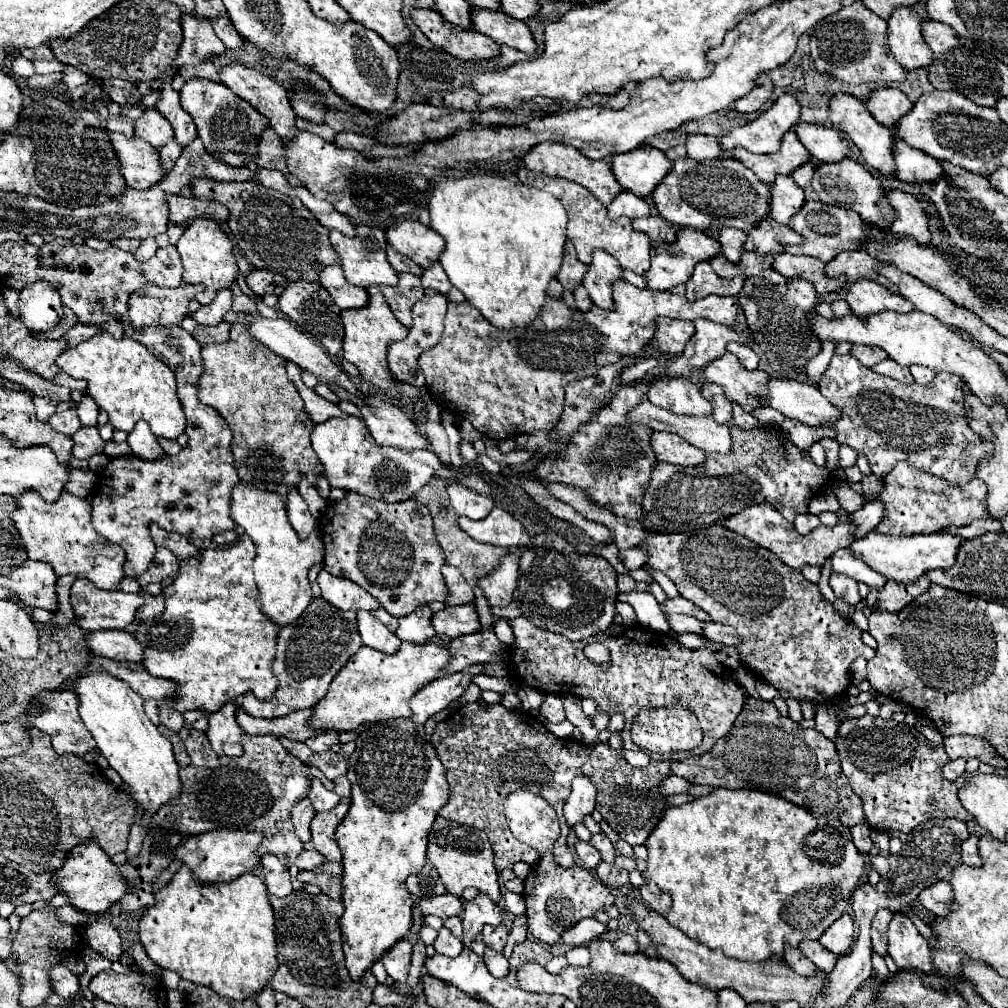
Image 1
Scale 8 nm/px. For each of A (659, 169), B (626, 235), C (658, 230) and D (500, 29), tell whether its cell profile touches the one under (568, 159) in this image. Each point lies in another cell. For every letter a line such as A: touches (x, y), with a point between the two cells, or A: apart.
A: touches (614, 176)
B: touches (567, 179)
C: apart
D: apart

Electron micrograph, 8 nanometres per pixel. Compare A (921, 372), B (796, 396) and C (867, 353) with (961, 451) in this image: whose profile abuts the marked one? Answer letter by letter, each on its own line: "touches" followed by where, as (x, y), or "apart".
A: touches (926, 383)
B: touches (831, 405)
C: touches (859, 361)

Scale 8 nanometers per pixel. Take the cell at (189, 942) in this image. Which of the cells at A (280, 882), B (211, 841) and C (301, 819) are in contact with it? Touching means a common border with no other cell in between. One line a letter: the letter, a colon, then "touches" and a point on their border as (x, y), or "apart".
A: touches (265, 885)
B: touches (214, 882)
C: apart

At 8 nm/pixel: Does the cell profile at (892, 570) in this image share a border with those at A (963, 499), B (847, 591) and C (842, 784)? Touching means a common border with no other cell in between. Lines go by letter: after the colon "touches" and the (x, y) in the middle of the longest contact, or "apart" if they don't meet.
A: touches (906, 535)
B: apart
C: apart

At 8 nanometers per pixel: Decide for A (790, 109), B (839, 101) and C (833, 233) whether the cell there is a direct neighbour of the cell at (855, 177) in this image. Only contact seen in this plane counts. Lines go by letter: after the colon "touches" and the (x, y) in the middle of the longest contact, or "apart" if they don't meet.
A: apart
B: touches (869, 168)
C: touches (841, 207)

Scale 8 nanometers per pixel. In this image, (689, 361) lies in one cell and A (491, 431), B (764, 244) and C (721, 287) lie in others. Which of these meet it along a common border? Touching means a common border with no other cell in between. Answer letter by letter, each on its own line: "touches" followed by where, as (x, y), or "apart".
A: touches (714, 321)
B: apart
C: apart

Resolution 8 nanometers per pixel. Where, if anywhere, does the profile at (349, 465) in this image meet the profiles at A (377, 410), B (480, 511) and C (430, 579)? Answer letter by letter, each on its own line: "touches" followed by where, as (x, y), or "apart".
A: touches (389, 445)
B: touches (469, 488)
C: touches (379, 498)

